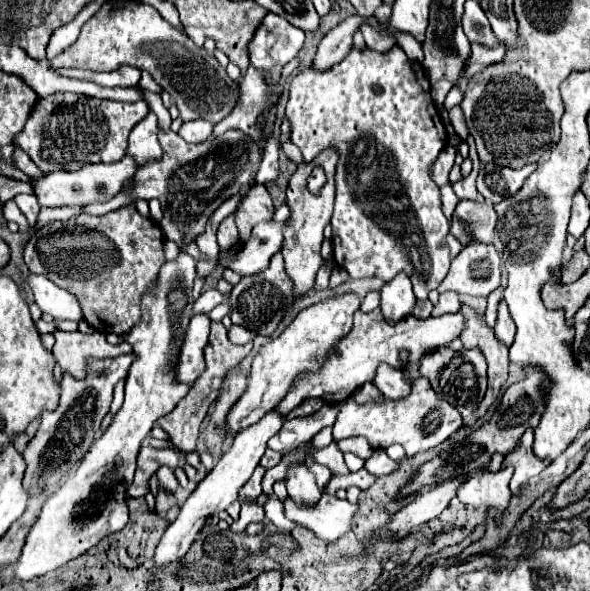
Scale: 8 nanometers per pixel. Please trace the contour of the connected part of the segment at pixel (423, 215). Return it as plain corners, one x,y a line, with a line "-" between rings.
395,43
389,51
385,53
379,53
379,51
373,51
369,47
365,49
357,49
353,47
351,53
341,61
337,63
337,67
329,69
329,71
313,71
313,69
303,69
293,81
291,81
291,87
289,87
289,101
287,101
287,111
285,111
287,119
291,121
291,141
301,149
303,153
303,159
305,161
311,161
321,149
329,147
329,145
335,145
339,149
339,155
341,155
341,161
339,161
339,167
337,167
337,175
335,175
335,181
337,181
337,195
335,195
335,213
331,217
331,227
333,227
333,249
337,245
337,265
343,267
353,279
359,279
359,277
369,277
369,275
375,275
375,277
381,277
383,281
391,281
397,273
407,273
411,283
413,283
413,291
415,291
415,297
419,301
427,301
427,293
437,289
439,283
443,281
443,277
447,275
449,271
449,247
445,243
445,235
449,233
449,221
443,213
443,205
441,205
441,193
439,193
439,187
435,185
435,181
431,179
431,165
435,163
437,155
443,151
445,147
445,141
447,141
447,133
445,133
445,125
443,125
443,119
439,117
437,113
437,107
435,107
435,101
431,97
431,83
425,75
425,69
421,67
421,63
417,61
411,61
405,51
401,49
399,43

